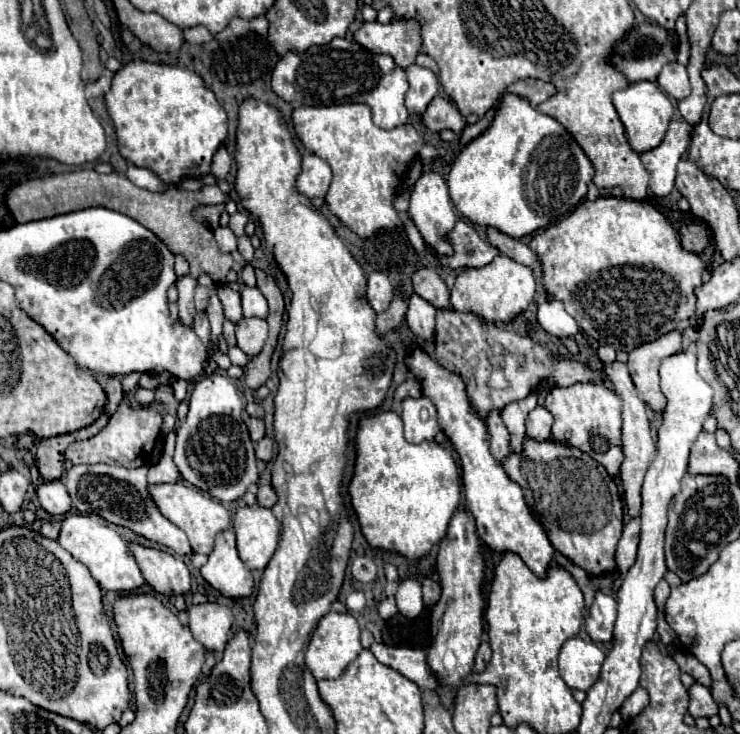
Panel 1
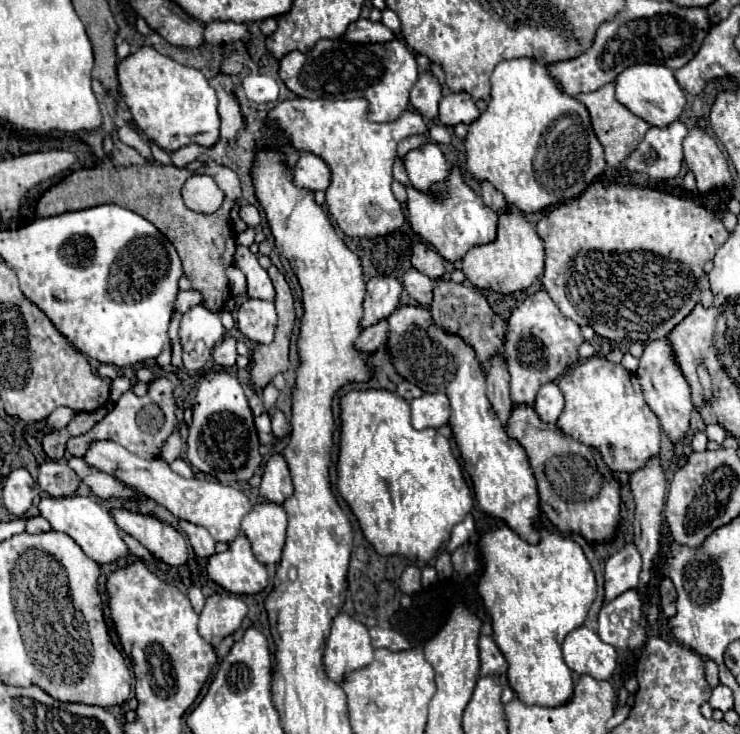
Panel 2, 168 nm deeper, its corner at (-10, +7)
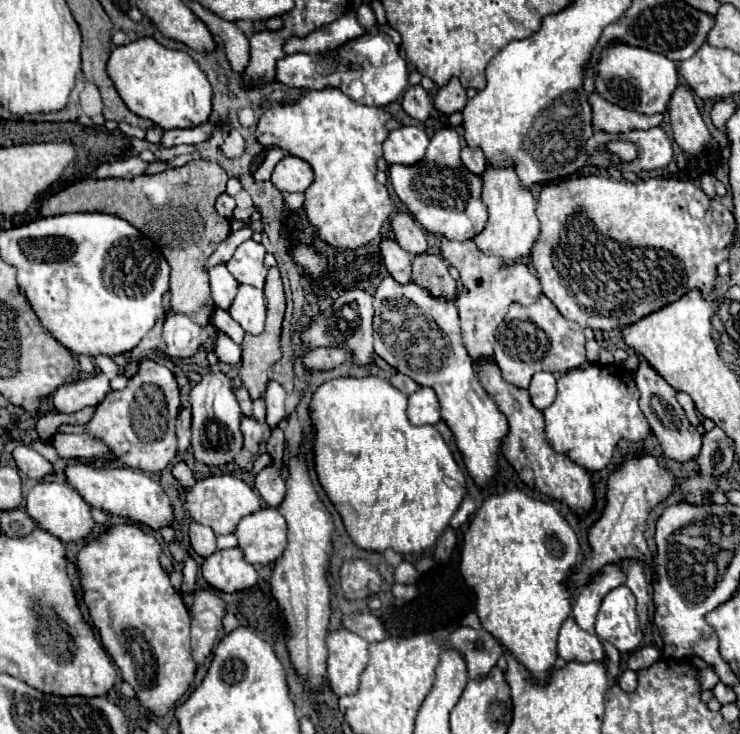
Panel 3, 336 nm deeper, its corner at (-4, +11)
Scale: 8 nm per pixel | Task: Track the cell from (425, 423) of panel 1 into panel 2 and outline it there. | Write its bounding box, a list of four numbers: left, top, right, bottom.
[410,394,450,430]

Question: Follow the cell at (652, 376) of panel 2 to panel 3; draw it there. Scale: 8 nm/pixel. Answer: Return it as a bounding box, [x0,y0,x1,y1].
[634,360,702,464]

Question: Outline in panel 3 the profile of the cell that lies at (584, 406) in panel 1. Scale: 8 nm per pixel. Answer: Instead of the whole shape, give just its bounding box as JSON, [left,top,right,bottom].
[542,364,650,472]

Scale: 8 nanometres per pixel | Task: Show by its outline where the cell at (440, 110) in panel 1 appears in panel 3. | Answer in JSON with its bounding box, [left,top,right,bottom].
[434,78,468,116]

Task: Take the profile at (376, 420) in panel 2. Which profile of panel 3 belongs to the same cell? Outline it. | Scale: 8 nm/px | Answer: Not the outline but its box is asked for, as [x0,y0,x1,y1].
[310,376,466,554]

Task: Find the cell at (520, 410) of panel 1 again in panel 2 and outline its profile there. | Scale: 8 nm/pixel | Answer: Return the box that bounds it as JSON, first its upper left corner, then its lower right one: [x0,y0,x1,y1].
[506,290,584,406]

